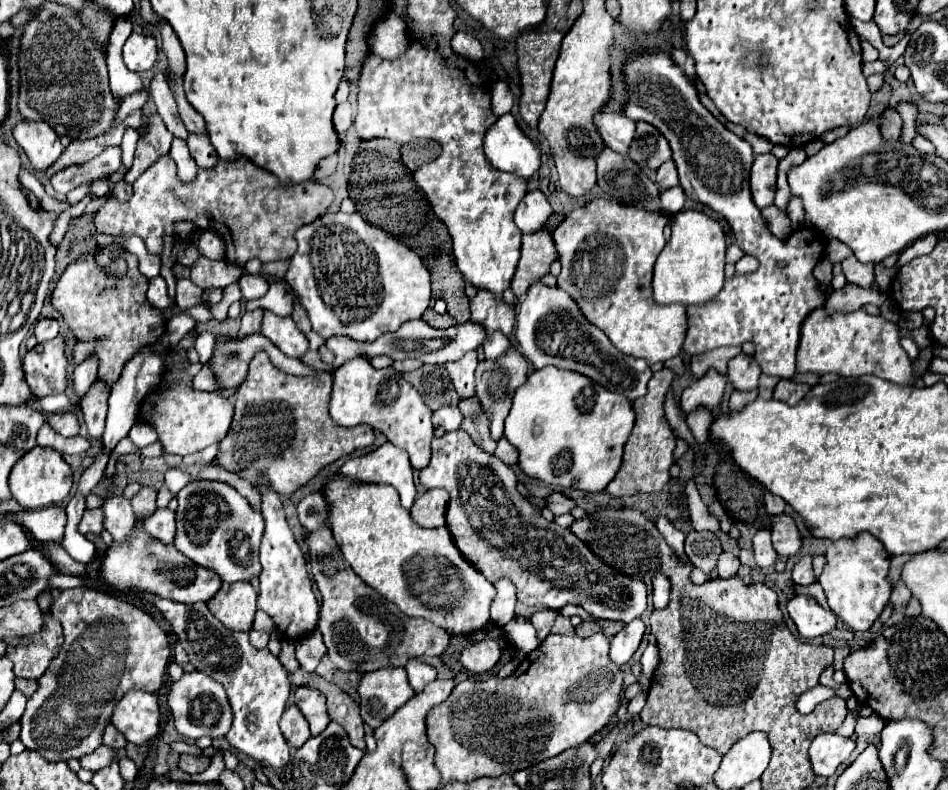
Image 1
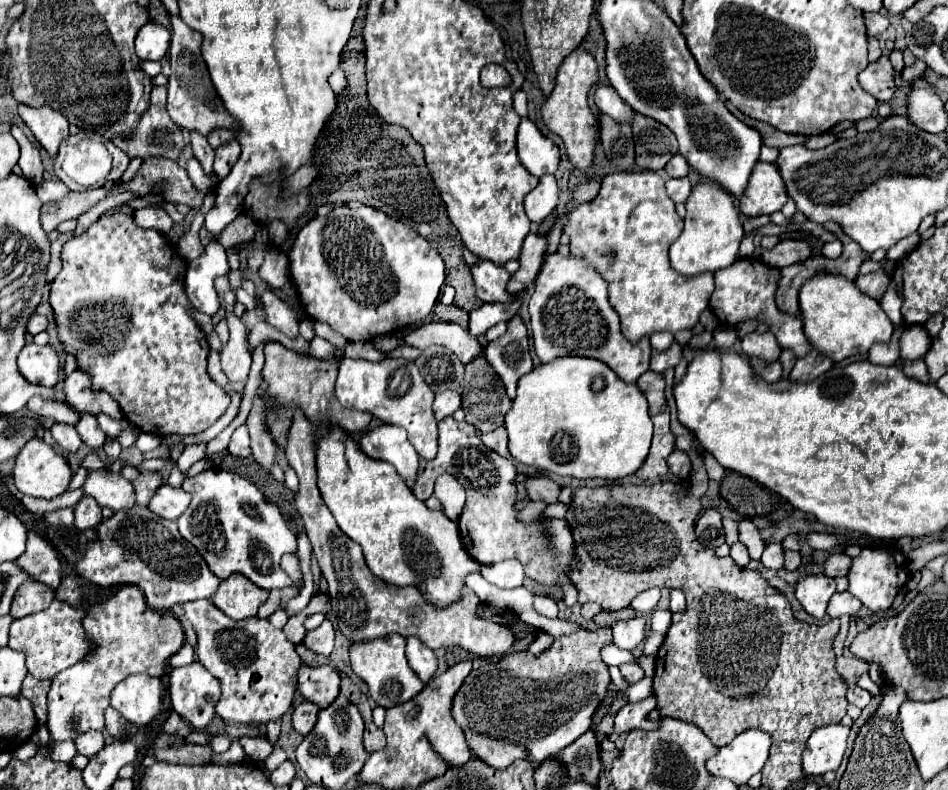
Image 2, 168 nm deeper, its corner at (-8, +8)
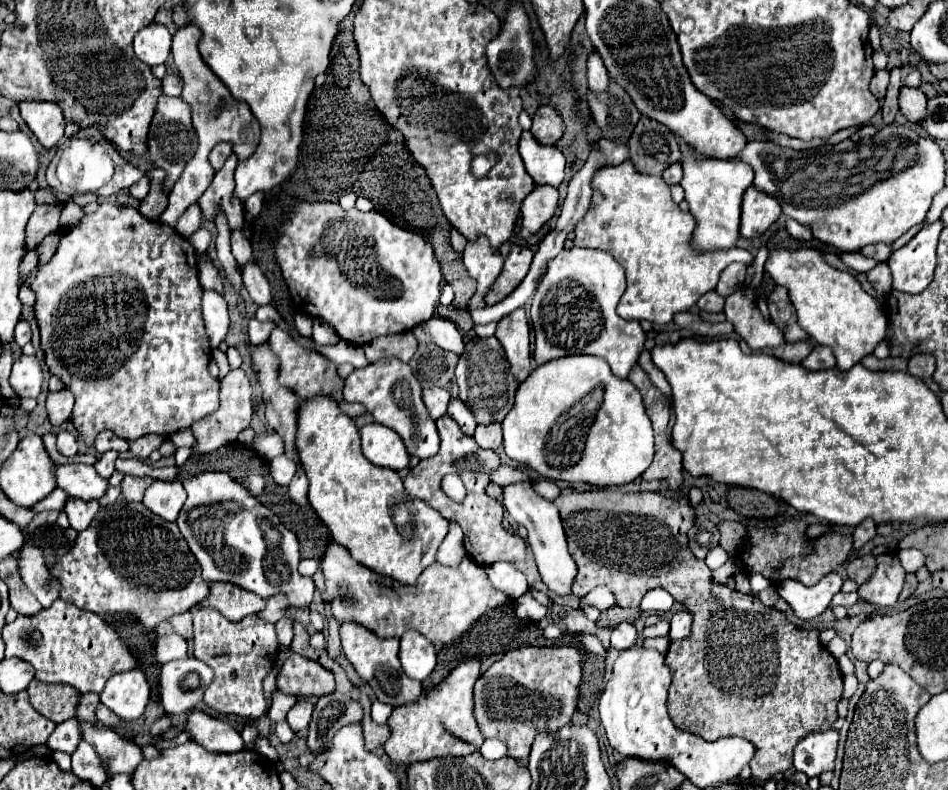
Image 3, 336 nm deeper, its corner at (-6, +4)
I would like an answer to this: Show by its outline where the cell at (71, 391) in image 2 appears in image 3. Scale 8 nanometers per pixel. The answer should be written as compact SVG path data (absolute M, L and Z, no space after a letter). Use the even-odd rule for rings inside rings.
M66 387L60 389L58 393L48 393L46 409L52 425L62 425L64 421L68 421L72 407L74 407L74 395Z

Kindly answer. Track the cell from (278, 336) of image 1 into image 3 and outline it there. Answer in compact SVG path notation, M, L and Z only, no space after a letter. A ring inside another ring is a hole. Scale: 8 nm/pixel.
M246 265L242 269L242 279L244 279L246 291L250 293L250 297L256 305L272 305L270 285L268 285L264 273L256 265Z

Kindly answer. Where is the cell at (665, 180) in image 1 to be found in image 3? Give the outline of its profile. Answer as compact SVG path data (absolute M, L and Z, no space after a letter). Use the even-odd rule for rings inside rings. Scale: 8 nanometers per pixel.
M672 163L664 173L662 173L664 181L668 185L674 185L674 183L680 183L682 181L682 165L680 163Z

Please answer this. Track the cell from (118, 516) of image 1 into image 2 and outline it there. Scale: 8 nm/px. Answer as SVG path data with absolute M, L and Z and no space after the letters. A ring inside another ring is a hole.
M90 469L82 485L82 491L84 495L94 497L100 507L110 507L114 511L128 509L136 503L136 493L132 483L126 481L120 473Z

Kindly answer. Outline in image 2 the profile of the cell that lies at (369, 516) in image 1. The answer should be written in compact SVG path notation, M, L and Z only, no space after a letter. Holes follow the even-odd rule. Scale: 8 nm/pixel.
M332 425L332 429L328 429L318 439L316 469L318 469L318 489L326 507L336 517L338 527L362 547L364 559L376 577L400 587L418 585L424 597L428 597L428 601L444 607L450 605L456 597L460 597L460 589L464 589L464 577L468 573L480 571L480 563L468 557L468 551L462 545L456 523L450 521L442 511L432 511L422 501L418 501L412 495L410 487L404 483L404 479L396 473L396 469L384 461L370 459L366 453L362 453L360 445L354 441L354 437L350 437L346 429Z

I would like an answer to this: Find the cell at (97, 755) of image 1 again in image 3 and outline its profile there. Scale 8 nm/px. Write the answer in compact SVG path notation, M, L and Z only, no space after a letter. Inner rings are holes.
M66 719L64 723L56 725L56 729L48 737L46 745L52 751L64 751L64 753L72 755L78 749L80 741L82 741L82 731L80 731L78 721L76 719Z

